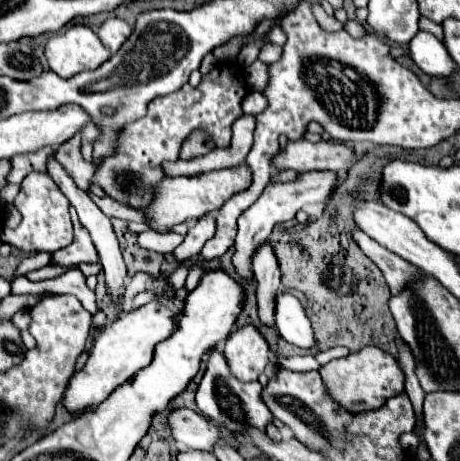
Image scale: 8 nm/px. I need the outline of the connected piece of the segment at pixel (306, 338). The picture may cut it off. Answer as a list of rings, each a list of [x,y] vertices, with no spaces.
[[[278,292],[276,296],[276,328],[286,342],[298,348],[318,348],[310,320],[306,318],[300,300],[290,292]]]

